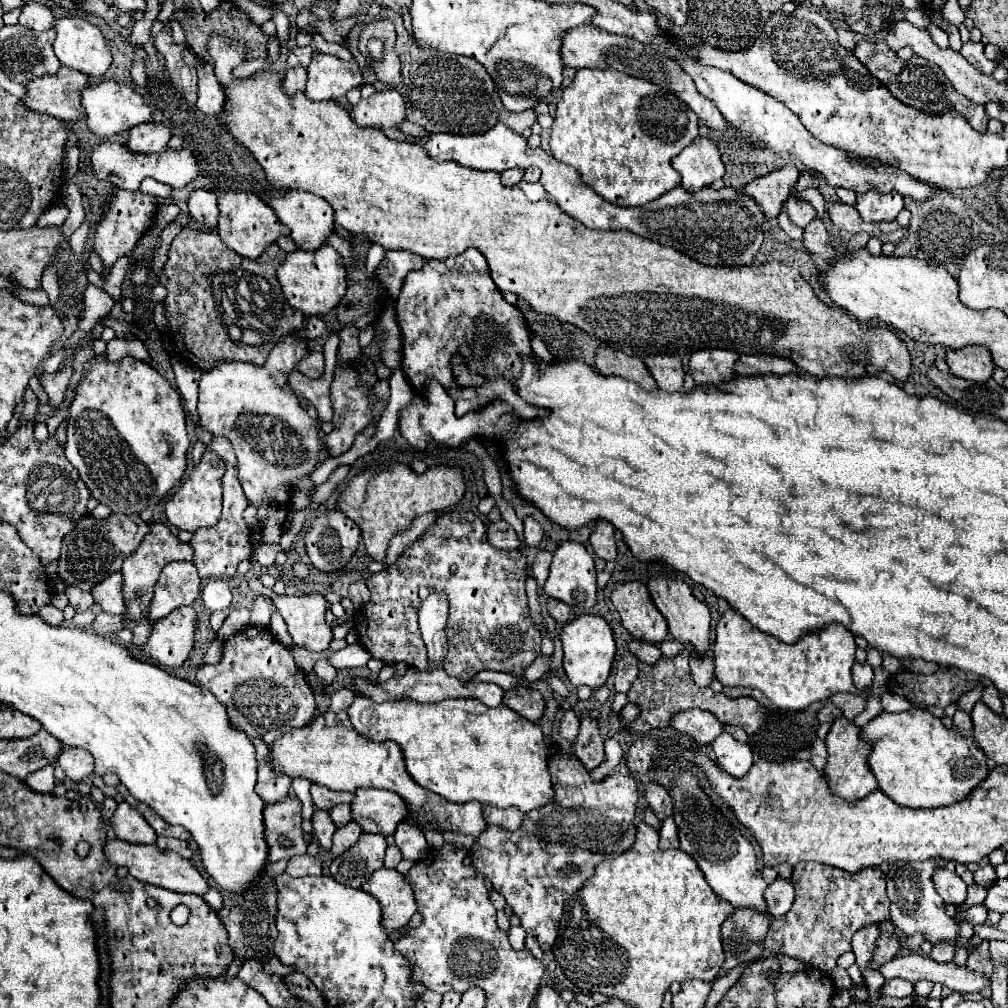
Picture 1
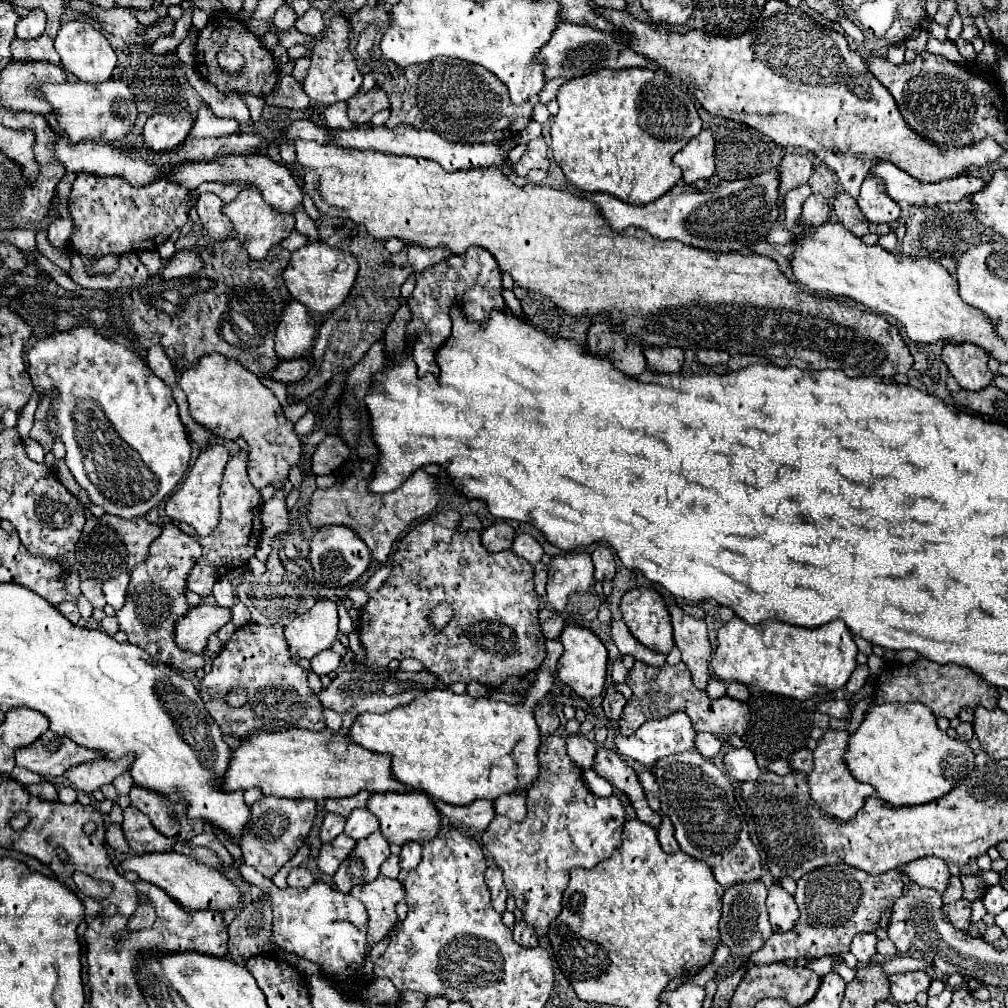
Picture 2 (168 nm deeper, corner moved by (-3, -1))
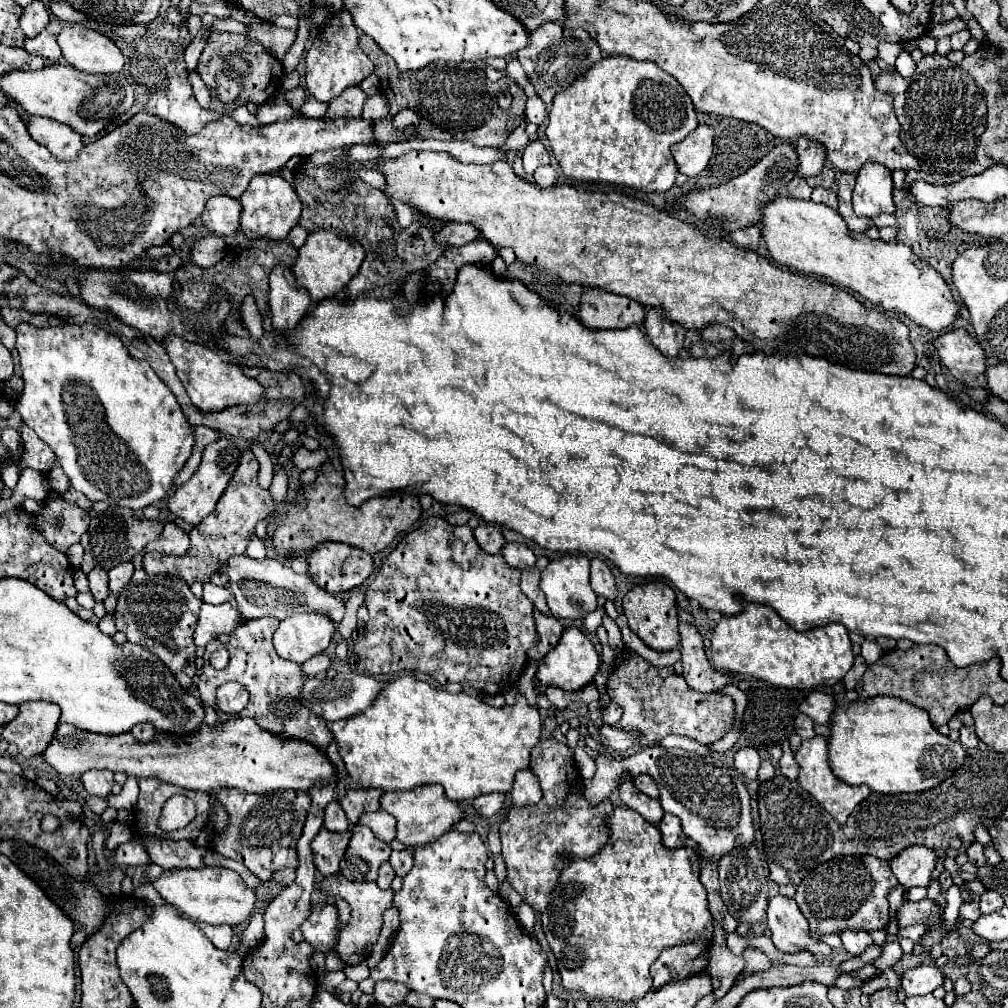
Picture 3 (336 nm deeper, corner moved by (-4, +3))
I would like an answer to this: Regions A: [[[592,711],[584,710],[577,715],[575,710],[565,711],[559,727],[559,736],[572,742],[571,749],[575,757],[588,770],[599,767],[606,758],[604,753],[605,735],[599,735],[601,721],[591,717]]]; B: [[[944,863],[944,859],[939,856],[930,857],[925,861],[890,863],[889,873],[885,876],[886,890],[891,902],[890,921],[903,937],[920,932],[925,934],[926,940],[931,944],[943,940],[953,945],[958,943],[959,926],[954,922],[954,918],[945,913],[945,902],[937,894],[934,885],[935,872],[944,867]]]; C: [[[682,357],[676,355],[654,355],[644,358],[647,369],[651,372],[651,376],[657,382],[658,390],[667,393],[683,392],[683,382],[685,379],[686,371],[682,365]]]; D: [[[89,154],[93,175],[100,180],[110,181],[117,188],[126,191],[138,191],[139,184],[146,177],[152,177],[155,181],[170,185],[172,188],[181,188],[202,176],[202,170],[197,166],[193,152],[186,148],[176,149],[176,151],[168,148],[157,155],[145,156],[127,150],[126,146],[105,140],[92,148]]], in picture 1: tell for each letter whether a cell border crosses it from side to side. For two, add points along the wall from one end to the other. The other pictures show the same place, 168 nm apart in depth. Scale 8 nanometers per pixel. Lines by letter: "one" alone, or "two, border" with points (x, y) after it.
A: two, border (579, 715), (578, 732), (571, 741)
B: one
C: one
D: one

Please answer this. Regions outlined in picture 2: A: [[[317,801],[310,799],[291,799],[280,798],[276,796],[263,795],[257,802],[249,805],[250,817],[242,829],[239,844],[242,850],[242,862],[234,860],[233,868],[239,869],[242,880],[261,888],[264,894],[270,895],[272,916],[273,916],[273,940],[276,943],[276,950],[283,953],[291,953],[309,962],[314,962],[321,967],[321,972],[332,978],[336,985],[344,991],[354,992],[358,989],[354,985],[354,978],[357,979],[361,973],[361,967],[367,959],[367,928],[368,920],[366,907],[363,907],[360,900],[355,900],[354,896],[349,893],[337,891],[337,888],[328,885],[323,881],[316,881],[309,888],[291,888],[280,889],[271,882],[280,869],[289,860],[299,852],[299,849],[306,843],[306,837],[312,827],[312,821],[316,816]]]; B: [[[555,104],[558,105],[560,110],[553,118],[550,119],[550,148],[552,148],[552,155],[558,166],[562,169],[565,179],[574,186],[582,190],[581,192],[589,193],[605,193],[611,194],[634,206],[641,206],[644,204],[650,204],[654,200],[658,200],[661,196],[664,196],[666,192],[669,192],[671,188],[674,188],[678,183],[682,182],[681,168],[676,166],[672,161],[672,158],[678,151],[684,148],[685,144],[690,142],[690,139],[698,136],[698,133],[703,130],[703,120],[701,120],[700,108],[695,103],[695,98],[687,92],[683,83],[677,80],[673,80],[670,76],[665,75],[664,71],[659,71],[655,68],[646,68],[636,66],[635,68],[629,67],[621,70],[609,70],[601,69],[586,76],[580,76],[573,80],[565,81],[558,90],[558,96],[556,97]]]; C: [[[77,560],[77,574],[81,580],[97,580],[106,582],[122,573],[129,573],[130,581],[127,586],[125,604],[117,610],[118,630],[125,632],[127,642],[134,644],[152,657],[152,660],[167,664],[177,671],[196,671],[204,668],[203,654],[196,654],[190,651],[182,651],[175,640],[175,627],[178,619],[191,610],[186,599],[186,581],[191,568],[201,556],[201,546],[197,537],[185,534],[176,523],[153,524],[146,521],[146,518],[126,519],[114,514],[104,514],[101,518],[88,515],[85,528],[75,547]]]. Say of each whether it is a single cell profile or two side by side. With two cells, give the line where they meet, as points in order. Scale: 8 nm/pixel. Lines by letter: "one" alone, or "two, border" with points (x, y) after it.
A: two, border (239, 868), (242, 863), (245, 863), (270, 879)
B: one
C: two, border (161, 525), (160, 533), (149, 545), (145, 558), (130, 573)

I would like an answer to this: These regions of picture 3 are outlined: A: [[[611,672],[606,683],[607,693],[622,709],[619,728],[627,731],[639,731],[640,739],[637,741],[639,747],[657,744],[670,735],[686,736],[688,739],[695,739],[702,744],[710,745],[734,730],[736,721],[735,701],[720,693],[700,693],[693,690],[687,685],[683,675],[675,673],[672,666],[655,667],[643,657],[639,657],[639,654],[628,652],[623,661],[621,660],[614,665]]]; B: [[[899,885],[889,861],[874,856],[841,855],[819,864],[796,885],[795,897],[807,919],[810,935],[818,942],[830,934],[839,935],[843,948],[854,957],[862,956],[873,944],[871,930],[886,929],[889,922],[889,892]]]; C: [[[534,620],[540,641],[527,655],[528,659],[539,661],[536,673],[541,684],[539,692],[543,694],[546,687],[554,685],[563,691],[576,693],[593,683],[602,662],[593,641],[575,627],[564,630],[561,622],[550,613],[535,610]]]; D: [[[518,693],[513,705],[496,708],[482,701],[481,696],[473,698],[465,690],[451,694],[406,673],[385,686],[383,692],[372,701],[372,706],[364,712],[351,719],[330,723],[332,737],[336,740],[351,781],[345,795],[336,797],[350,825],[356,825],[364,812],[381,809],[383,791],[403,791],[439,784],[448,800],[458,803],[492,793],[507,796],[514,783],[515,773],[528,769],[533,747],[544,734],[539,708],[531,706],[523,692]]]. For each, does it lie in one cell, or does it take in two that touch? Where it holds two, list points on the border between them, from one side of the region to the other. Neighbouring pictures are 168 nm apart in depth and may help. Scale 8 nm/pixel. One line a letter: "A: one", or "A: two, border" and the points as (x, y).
A: one
B: two, border (868, 932), (847, 929), (838, 934)
C: two, border (564, 630), (556, 644), (538, 660)
D: two, border (351, 786), (365, 789), (374, 787), (382, 791)

